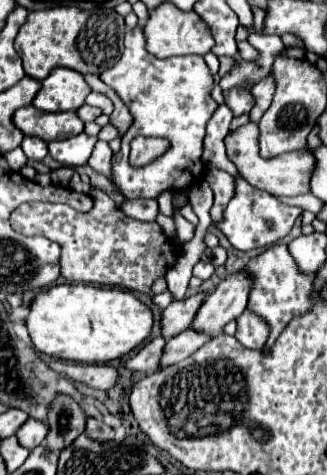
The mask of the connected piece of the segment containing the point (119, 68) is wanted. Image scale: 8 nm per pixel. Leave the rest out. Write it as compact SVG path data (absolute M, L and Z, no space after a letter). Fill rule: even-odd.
M137 26L125 34L125 52L121 60L111 70L103 70L99 78L121 96L135 118L121 138L121 150L113 154L111 160L111 184L121 188L125 198L157 198L163 190L181 190L203 178L205 166L201 162L201 154L205 124L217 104L211 98L213 76L201 56L175 56L159 60L145 52L143 28ZM133 136L161 136L167 138L171 146L151 164L137 168L129 164L129 144Z

